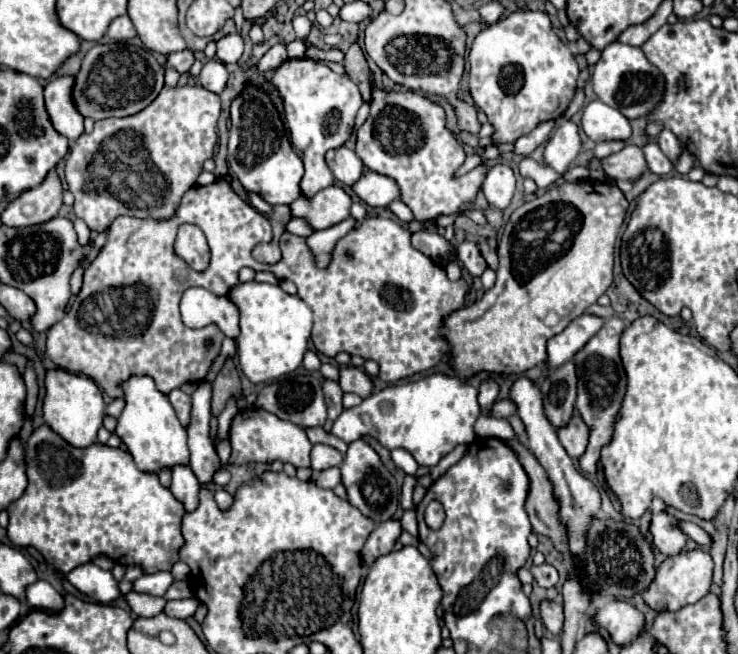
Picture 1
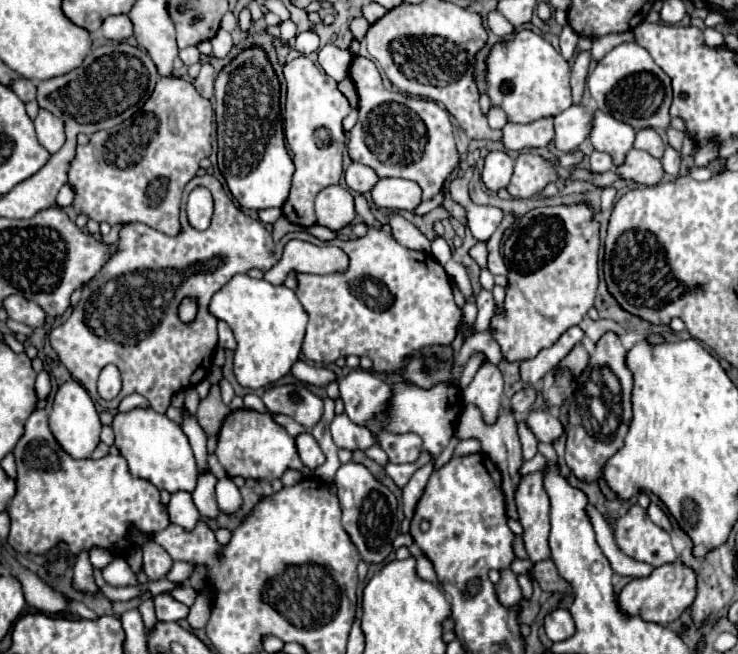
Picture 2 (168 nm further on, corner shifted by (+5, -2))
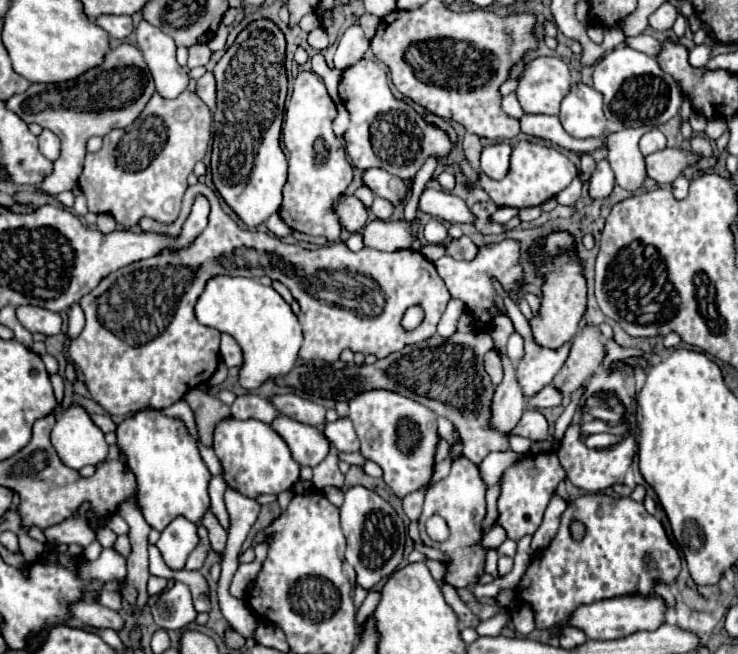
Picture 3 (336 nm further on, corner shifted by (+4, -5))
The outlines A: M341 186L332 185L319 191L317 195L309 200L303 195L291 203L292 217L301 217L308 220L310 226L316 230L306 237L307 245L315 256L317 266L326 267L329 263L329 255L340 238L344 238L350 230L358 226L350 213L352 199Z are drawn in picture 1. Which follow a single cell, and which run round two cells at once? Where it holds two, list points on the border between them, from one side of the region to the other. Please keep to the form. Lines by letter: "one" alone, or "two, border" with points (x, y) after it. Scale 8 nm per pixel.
A: two, border (350, 217), (333, 225), (316, 231)

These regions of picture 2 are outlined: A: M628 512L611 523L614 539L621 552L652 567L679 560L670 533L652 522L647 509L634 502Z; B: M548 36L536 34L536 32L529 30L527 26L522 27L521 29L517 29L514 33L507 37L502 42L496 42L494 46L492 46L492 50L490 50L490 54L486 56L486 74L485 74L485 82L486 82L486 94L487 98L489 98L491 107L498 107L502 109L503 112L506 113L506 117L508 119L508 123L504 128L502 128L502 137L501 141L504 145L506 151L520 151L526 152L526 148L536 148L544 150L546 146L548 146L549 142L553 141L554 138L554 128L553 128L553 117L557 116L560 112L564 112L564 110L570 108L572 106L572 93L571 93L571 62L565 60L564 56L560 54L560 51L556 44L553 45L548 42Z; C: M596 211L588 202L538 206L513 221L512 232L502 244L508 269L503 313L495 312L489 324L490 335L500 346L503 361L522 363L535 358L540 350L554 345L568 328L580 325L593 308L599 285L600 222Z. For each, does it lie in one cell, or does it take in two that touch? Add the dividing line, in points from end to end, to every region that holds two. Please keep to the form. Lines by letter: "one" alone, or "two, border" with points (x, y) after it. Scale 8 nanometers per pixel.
A: one
B: two, border (552, 117), (542, 117), (528, 123), (508, 123)
C: one

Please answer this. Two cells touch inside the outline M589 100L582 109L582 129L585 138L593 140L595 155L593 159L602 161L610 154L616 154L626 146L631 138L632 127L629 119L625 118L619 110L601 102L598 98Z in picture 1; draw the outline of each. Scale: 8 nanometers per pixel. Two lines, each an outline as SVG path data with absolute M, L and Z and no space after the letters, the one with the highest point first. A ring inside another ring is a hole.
M598 98L593 100L594 102L589 100L582 109L582 129L585 131L585 138L591 138L591 144L609 140L627 143L632 134L630 120Z
M609 140L604 142L599 142L593 144L593 148L595 148L595 155L592 155L593 159L597 159L597 161L602 161L602 159L607 158L610 154L616 154L626 146L626 143L623 141Z

